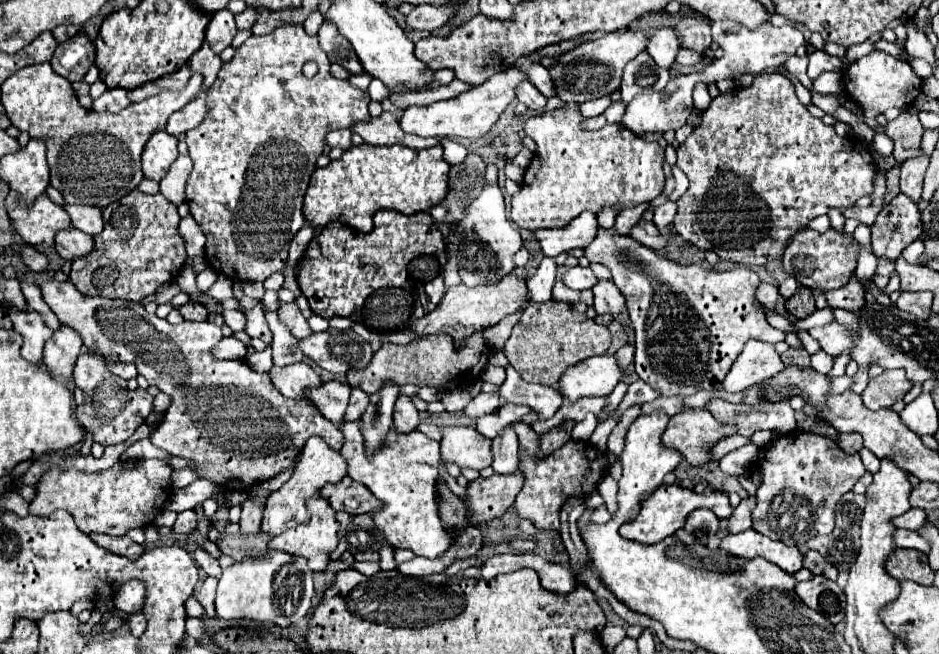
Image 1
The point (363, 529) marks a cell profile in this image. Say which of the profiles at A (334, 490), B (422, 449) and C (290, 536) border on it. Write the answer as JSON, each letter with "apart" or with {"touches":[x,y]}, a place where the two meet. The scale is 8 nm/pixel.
{"A":{"touches":[353,513]},"B":{"touches":[378,527]},"C":{"touches":[337,536]}}

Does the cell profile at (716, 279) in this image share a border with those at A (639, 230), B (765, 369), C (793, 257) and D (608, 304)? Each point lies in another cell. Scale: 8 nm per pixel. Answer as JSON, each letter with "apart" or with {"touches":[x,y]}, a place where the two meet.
{"A":{"touches":[642,243]},"B":{"touches":[740,353]},"C":"apart","D":{"touches":[620,292]}}

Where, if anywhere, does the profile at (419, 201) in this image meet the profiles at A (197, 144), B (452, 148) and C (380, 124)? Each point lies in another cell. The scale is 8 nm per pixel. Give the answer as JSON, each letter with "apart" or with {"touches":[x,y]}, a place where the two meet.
{"A":{"touches":[305,194]},"B":{"touches":[442,155]},"C":{"touches":[401,145]}}

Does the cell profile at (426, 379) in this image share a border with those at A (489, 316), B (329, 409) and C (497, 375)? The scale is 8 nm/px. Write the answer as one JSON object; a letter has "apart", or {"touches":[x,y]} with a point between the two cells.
{"A":{"touches":[451,336]},"B":{"touches":[346,383]},"C":{"touches":[483,370]}}

